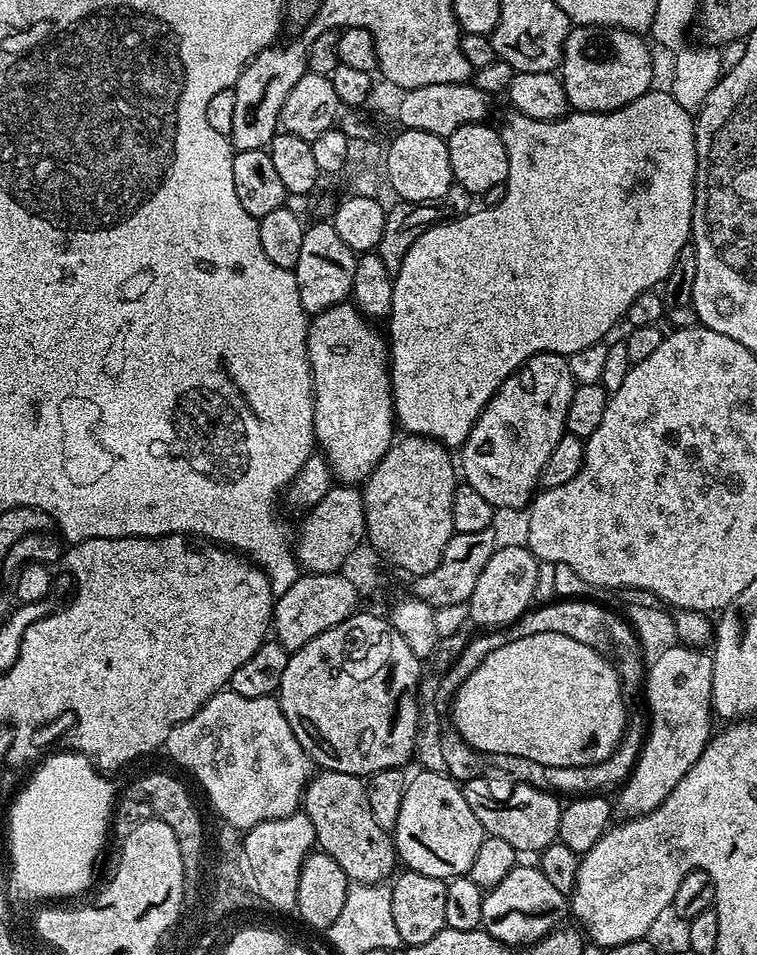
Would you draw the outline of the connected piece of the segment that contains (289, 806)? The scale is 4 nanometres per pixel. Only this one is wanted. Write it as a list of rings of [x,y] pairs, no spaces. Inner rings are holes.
[[[221,690],[211,696],[186,722],[176,724],[174,730],[163,742],[168,748],[168,756],[180,768],[185,768],[200,783],[202,791],[208,795],[212,808],[219,819],[226,824],[247,830],[274,818],[286,818],[301,807],[304,788],[314,775],[314,765],[302,750],[290,722],[280,709],[280,701],[275,695],[262,698],[242,698],[230,690]]]

